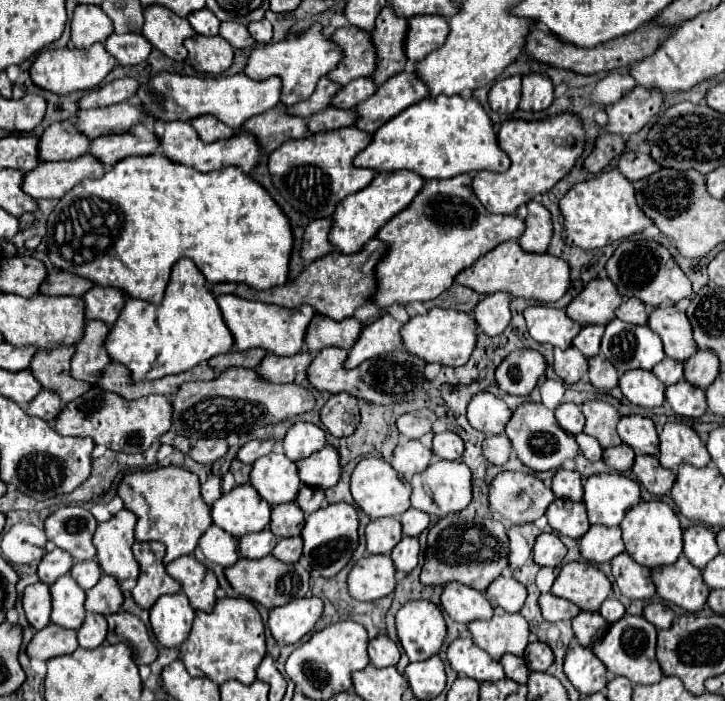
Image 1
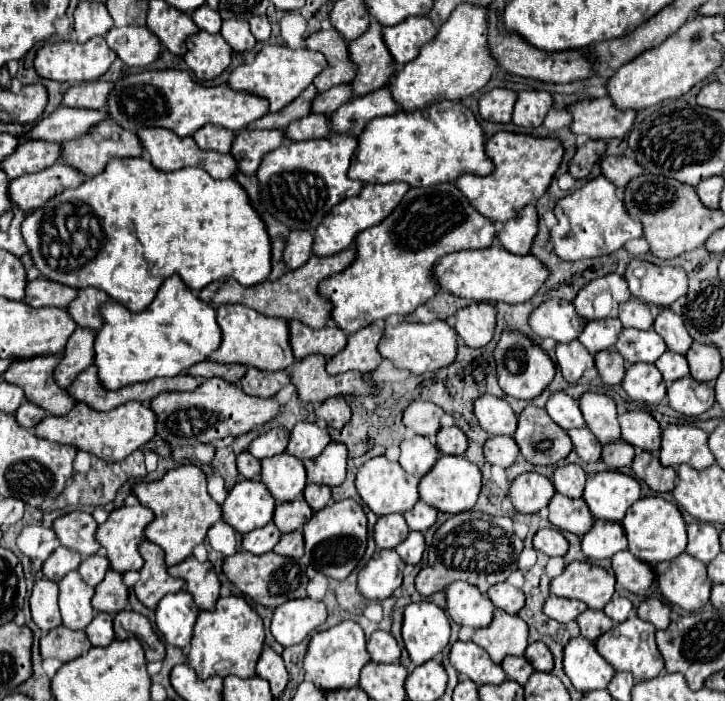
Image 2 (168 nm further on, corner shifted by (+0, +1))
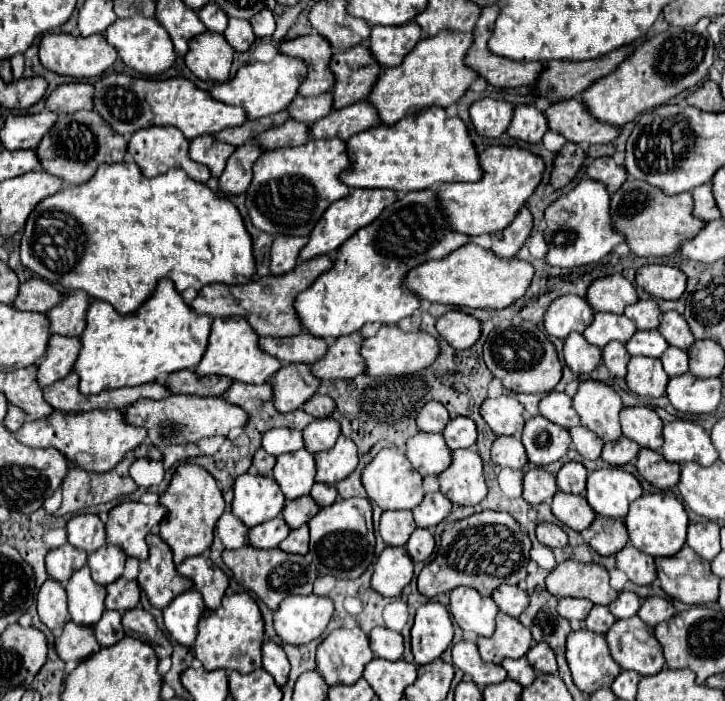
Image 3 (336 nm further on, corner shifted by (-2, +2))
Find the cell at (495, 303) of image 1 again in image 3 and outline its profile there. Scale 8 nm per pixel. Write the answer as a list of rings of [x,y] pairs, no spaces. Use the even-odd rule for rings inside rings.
[[[450,310],[436,320],[438,334],[456,350],[470,348],[480,336],[480,322],[460,310]]]

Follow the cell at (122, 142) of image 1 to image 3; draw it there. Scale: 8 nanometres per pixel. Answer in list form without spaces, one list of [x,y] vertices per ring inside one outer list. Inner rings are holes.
[[[80,110],[74,114],[58,114],[52,130],[34,148],[44,172],[60,178],[66,184],[84,184],[92,178],[100,164],[116,164],[126,156],[128,142],[112,132],[96,110]]]

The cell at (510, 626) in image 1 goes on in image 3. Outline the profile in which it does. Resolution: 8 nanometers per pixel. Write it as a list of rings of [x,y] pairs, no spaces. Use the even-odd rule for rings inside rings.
[[[498,612],[496,630],[490,638],[478,638],[478,652],[484,662],[500,664],[504,658],[522,658],[534,640],[528,628],[524,628],[516,618]]]

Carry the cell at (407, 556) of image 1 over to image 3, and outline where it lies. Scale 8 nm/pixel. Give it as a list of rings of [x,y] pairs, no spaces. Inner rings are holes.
[[[416,528],[406,544],[406,550],[412,556],[412,560],[418,562],[418,560],[428,560],[434,552],[434,546],[436,542],[434,542],[432,532],[426,528]]]

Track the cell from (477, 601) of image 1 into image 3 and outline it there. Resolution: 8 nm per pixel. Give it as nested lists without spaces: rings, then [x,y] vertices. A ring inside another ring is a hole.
[[[456,588],[450,594],[448,610],[464,632],[474,632],[486,638],[494,634],[498,606],[492,598],[484,598],[472,588]]]

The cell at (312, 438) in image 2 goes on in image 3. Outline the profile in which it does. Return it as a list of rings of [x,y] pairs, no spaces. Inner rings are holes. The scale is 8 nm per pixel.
[[[330,416],[314,420],[312,424],[308,424],[304,428],[306,450],[312,454],[322,452],[322,450],[330,450],[336,444],[338,436],[340,436],[340,422],[336,422]]]

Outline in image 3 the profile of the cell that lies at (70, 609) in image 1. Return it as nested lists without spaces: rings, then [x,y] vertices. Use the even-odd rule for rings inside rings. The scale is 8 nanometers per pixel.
[[[88,566],[76,570],[70,576],[66,592],[68,592],[68,610],[76,624],[94,626],[102,618],[106,588],[92,580]]]

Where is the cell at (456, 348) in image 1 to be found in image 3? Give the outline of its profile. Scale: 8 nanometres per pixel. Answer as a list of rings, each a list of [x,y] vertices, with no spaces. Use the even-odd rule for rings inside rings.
[[[380,326],[380,330],[374,336],[364,338],[364,342],[360,346],[360,354],[366,364],[364,374],[378,376],[378,378],[402,376],[402,374],[412,374],[412,372],[418,372],[418,370],[424,370],[426,366],[430,366],[438,356],[438,340],[422,330],[404,332],[398,326]]]

